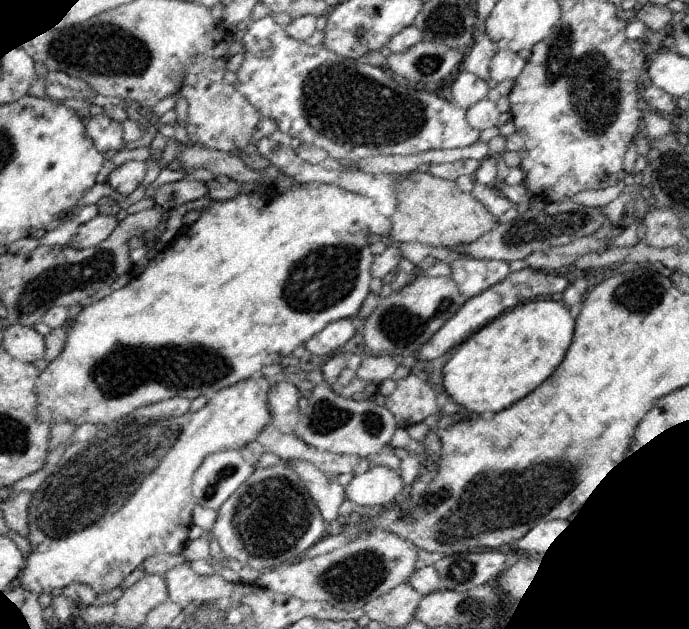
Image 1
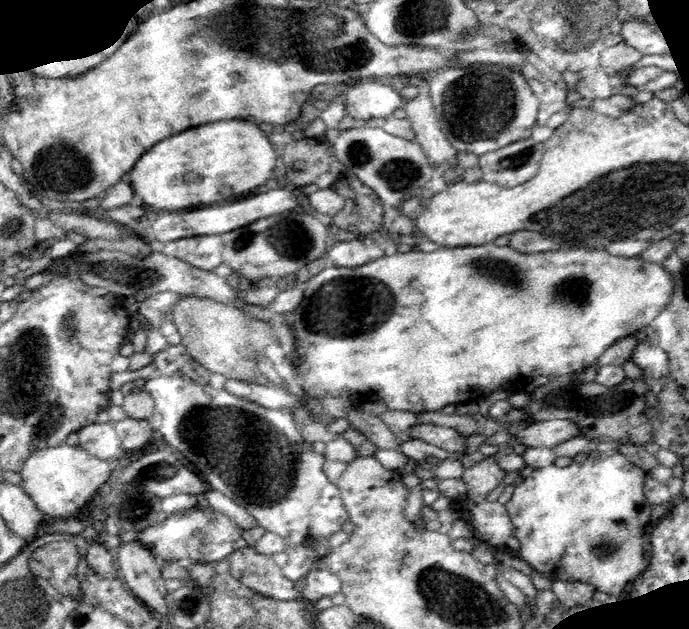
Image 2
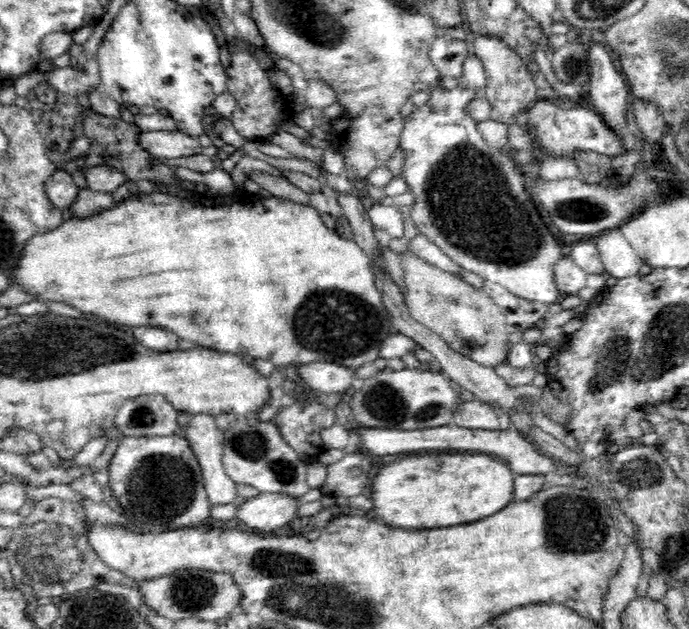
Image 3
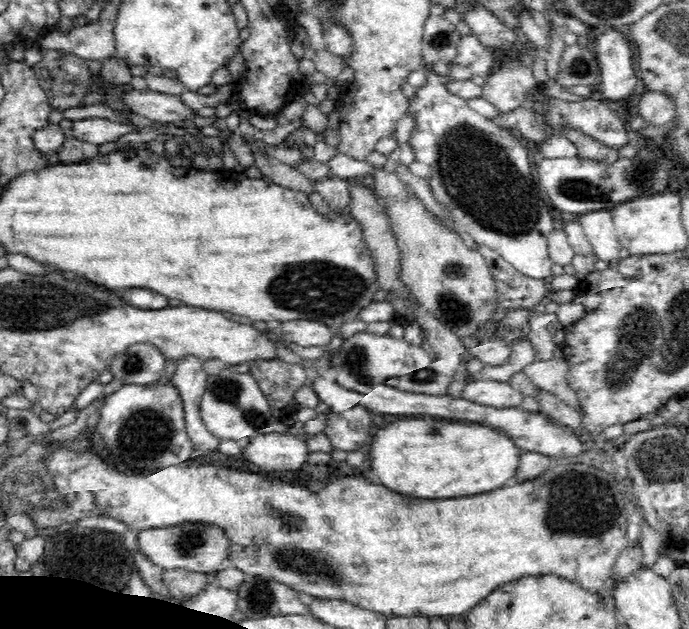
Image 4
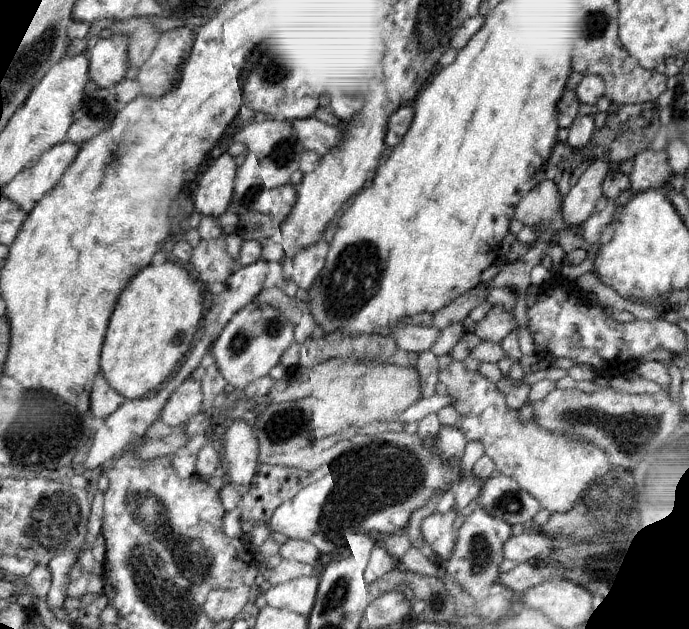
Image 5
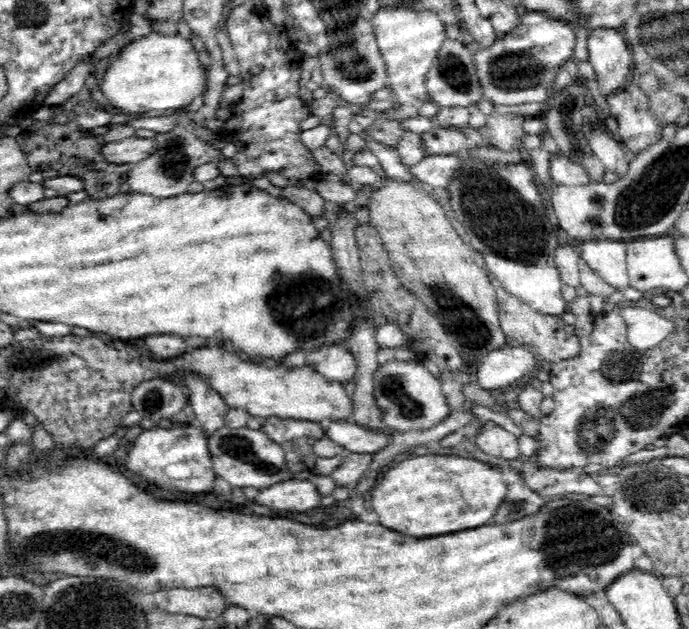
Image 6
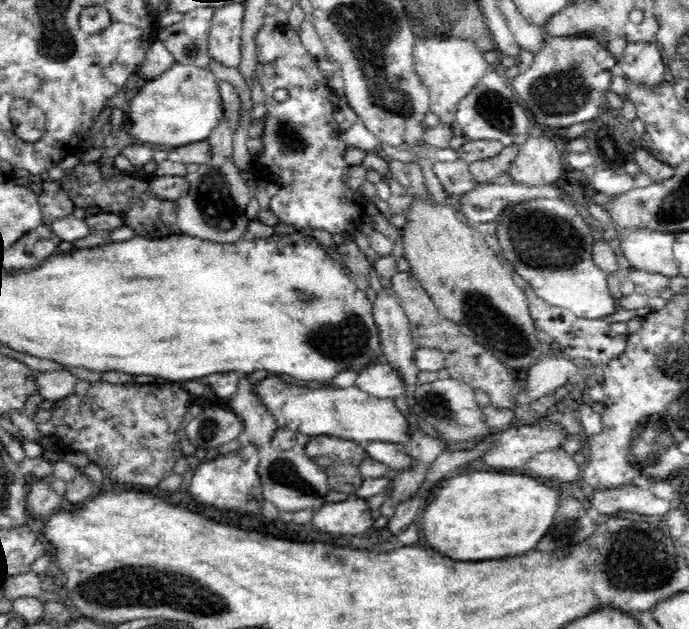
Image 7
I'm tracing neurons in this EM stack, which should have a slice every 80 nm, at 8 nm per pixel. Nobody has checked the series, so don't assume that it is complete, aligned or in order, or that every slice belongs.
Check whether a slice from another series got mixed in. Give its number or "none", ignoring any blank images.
none

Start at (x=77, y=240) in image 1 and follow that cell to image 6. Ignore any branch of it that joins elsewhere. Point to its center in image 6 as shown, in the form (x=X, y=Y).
(x=132, y=150)

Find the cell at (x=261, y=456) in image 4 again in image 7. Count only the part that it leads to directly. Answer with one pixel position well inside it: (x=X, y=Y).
(x=352, y=516)

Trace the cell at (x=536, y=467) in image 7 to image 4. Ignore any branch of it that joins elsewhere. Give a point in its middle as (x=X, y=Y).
(x=492, y=393)

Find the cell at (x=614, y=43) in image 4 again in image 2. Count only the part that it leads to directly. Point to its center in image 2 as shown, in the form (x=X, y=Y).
(x=140, y=574)

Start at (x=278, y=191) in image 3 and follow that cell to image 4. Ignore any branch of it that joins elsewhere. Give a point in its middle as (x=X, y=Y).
(x=277, y=174)

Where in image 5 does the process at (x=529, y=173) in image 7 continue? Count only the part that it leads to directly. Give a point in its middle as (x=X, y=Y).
(x=437, y=530)

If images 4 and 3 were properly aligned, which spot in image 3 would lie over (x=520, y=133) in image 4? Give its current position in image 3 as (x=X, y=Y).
(x=522, y=153)

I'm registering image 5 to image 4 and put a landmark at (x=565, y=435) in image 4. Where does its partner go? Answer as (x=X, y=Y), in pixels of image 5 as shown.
(x=119, y=444)

